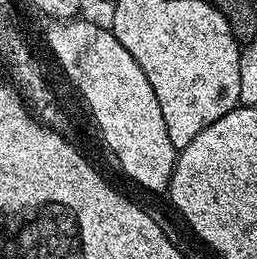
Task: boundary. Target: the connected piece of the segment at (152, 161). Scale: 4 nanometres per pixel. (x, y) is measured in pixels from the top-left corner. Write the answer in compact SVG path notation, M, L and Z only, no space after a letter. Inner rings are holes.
M55 20L47 30L47 46L55 53L61 69L67 78L79 89L81 97L87 101L95 122L99 125L99 134L103 142L115 153L119 166L139 186L147 190L166 191L171 185L171 177L175 171L177 151L173 140L169 140L169 131L165 129L165 116L161 116L161 104L157 104L157 96L153 96L153 88L149 80L145 80L145 72L141 72L141 64L125 52L117 36L111 33L106 25L98 26L95 22L79 22L80 20Z

